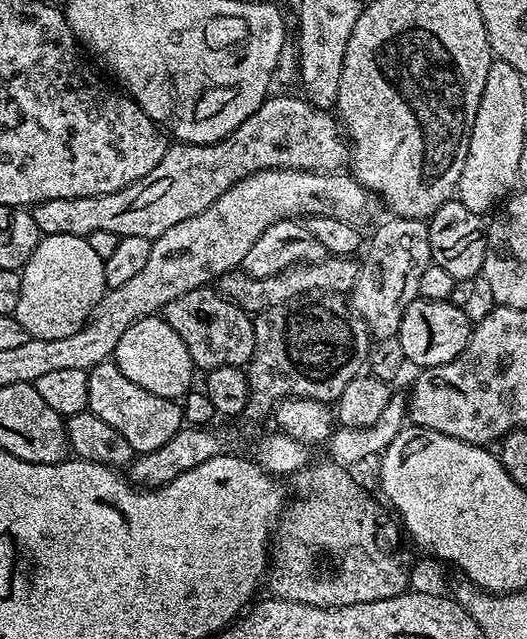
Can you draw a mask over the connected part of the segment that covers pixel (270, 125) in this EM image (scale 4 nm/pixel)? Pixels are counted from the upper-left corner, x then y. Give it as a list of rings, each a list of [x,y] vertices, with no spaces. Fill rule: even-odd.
[[[269,96],[234,130],[230,136],[223,137],[221,141],[215,141],[212,145],[186,145],[183,143],[169,144],[166,155],[162,155],[162,163],[150,171],[150,175],[142,175],[132,185],[122,187],[113,193],[106,195],[90,195],[78,199],[50,199],[31,206],[30,212],[34,223],[38,223],[41,234],[50,235],[74,235],[86,237],[94,231],[114,231],[119,237],[130,235],[142,235],[155,239],[174,223],[182,223],[182,219],[190,219],[190,215],[198,215],[218,199],[234,183],[254,175],[258,171],[267,169],[312,169],[316,173],[330,173],[341,168],[346,161],[346,137],[341,126],[334,123],[334,117],[327,109],[314,107],[303,96],[275,97]]]

